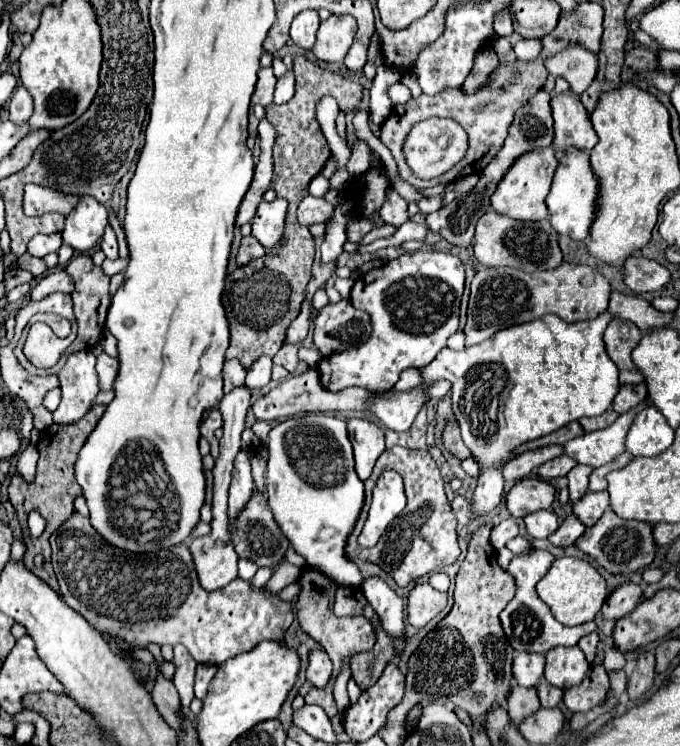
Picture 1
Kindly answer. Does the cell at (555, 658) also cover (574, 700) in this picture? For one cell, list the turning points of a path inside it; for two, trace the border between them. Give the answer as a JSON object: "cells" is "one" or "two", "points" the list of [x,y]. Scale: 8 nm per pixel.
{"cells":"two","points":[[564,691],[567,688],[572,688],[575,687],[577,684],[580,684],[583,681],[583,678],[586,676],[586,673],[589,671],[591,664]]}

